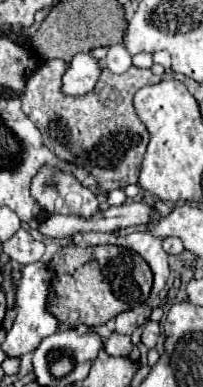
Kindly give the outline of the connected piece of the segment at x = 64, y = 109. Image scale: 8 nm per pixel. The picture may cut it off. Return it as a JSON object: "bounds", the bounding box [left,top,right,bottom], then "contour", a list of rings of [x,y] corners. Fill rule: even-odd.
{"bounds":[23,61,163,193],"contour":[[[45,61],[45,65],[29,77],[23,91],[25,115],[41,131],[43,143],[57,157],[75,163],[97,177],[101,191],[109,193],[113,189],[125,187],[127,183],[137,183],[139,165],[149,143],[149,131],[133,107],[133,97],[141,87],[155,85],[163,77],[155,77],[149,69],[139,67],[131,67],[121,75],[103,69],[91,93],[81,97],[67,97],[59,91],[65,67],[65,61]],[[107,139],[111,139],[111,145],[105,145]],[[119,165],[123,165],[121,171],[117,171]]]}

